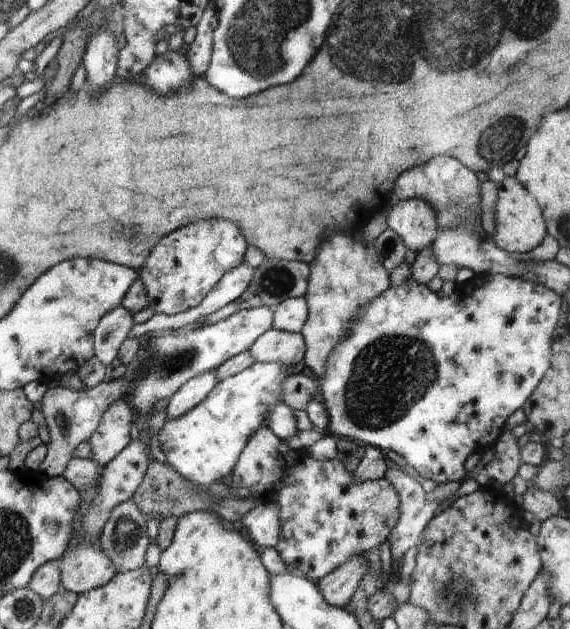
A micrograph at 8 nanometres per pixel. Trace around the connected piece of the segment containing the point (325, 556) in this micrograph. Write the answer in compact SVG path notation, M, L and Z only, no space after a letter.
M263 425L250 436L228 483L235 493L253 496L255 502L261 500L265 504L273 503L279 507L280 539L275 548L287 568L289 566L295 573L317 583L341 563L346 563L347 559L353 559L355 555L367 555L367 552L379 548L388 540L400 517L398 492L385 477L356 481L354 476L337 457L315 460L306 447L291 449L285 440L275 436L269 427Z

